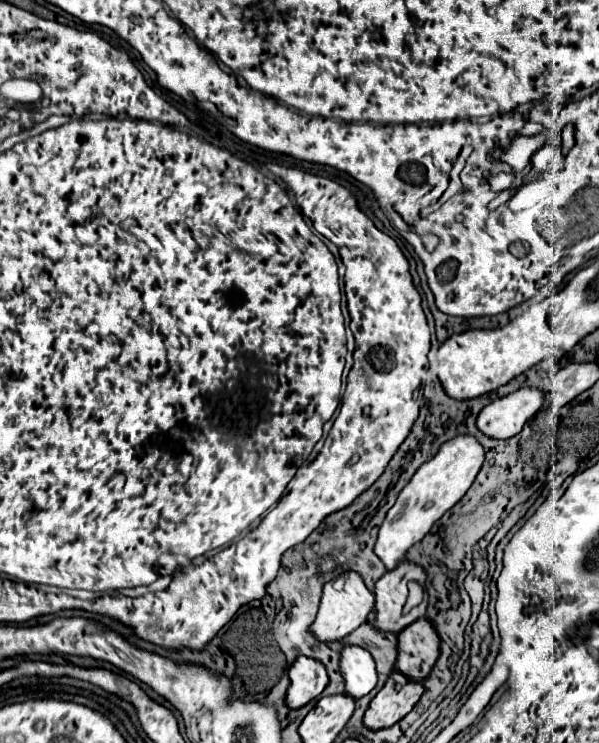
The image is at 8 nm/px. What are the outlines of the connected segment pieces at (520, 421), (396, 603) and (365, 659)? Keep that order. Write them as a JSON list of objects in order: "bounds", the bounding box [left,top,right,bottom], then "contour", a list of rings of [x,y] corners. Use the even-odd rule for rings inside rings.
[{"bounds":[477,387,545,439],"contour":[[[521,387],[499,401],[491,401],[477,417],[477,427],[495,439],[517,435],[529,417],[545,403],[545,391],[537,387]]]},{"bounds":[375,559,427,633],"contour":[[[403,559],[395,569],[387,571],[377,583],[375,583],[375,627],[391,633],[403,631],[407,625],[417,621],[427,611],[427,593],[423,601],[413,607],[409,613],[403,613],[403,605],[407,599],[407,583],[415,579],[421,585],[427,581],[427,573],[421,565],[411,563]]]},{"bounds":[341,645,377,699],"contour":[[[357,645],[341,649],[341,673],[345,677],[345,693],[359,699],[377,685],[377,669],[371,653]]]}]

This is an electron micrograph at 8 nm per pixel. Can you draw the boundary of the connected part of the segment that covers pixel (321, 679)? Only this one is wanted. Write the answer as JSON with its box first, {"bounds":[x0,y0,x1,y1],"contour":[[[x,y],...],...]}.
{"bounds":[287,657,329,709],"contour":[[[297,657],[297,661],[289,669],[289,691],[287,691],[287,705],[291,709],[299,709],[319,697],[323,689],[329,685],[327,669],[321,661],[313,657]]]}

